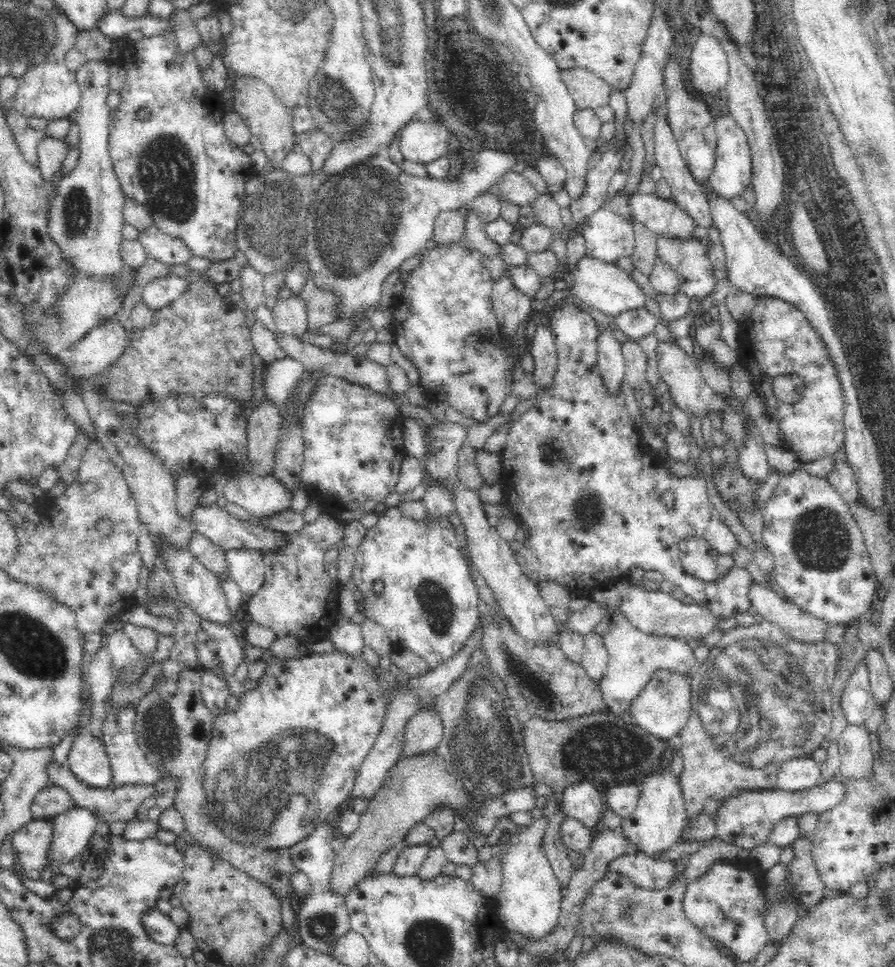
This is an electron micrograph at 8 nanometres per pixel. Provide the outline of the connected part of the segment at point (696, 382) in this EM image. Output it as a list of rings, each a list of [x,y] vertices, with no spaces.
[[[659,343],[658,348],[658,372],[660,380],[668,386],[670,398],[674,402],[673,408],[678,408],[684,412],[688,419],[704,420],[704,418],[718,418],[720,416],[720,431],[726,436],[726,441],[734,444],[736,455],[742,452],[743,447],[747,447],[752,440],[756,440],[757,428],[748,411],[748,396],[756,389],[753,378],[750,378],[750,371],[744,370],[738,365],[732,374],[732,382],[730,382],[729,392],[726,395],[720,395],[716,391],[712,391],[710,385],[702,378],[700,371],[696,365],[692,363],[690,355],[687,355],[681,348],[676,346],[676,343]]]

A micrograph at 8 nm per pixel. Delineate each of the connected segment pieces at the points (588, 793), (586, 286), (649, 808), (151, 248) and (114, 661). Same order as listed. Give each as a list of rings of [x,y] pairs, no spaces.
[[[593,781],[570,782],[562,792],[564,812],[590,827],[593,831],[601,826],[606,810],[601,796],[601,786]]]
[[[586,255],[578,263],[573,278],[575,285],[569,294],[584,307],[600,310],[604,314],[614,317],[621,312],[644,306],[645,294],[642,289],[626,271],[622,271],[614,263]]]
[[[668,770],[644,778],[640,785],[639,801],[633,813],[621,820],[619,831],[628,841],[631,852],[638,852],[648,859],[660,861],[662,854],[678,845],[682,840],[682,831],[687,825],[687,812],[680,795],[680,783]]]
[[[150,224],[148,228],[139,231],[137,239],[149,257],[156,258],[169,266],[186,265],[191,258],[184,242],[162,232],[155,224]]]
[[[120,628],[108,635],[107,639],[105,648],[108,651],[108,670],[112,676],[113,685],[127,689],[138,684],[151,664],[168,658],[170,646],[172,646],[170,635],[159,634],[156,650],[148,656]]]

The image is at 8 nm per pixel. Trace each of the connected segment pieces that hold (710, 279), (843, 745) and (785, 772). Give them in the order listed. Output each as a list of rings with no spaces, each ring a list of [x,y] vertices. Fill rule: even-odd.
[[[695,238],[683,243],[657,239],[657,254],[668,260],[678,273],[681,292],[688,302],[702,302],[715,294],[718,281],[714,278],[715,268],[706,250],[707,247]]]
[[[846,724],[837,740],[840,765],[838,774],[860,776],[872,764],[872,748],[864,725]]]
[[[811,756],[790,758],[781,761],[776,772],[776,784],[787,791],[820,785],[825,780],[820,776],[820,766]]]

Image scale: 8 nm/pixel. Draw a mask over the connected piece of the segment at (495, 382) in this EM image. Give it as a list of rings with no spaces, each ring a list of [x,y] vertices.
[[[428,240],[416,252],[416,264],[408,273],[398,302],[389,306],[393,341],[416,367],[419,386],[430,394],[430,400],[449,402],[464,416],[478,422],[488,421],[499,412],[505,397],[512,394],[510,381],[502,379],[506,355],[500,347],[502,337],[492,310],[491,290],[495,283],[490,279],[490,272],[460,241]]]

